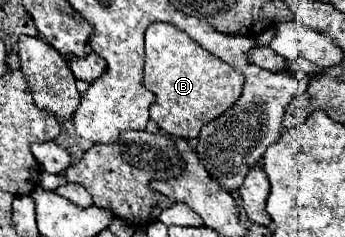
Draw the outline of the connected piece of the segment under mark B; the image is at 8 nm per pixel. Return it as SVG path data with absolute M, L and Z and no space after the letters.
M152 23L146 29L144 85L156 95L150 119L174 137L196 139L200 129L226 113L242 93L242 75L226 61L204 51L190 35L168 23Z

